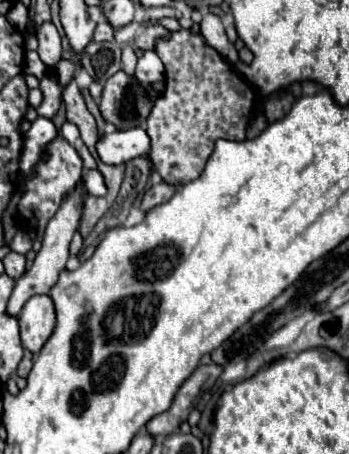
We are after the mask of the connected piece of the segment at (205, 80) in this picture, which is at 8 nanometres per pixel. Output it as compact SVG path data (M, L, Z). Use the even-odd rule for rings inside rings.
M181 29L177 33L171 33L169 41L159 41L155 45L155 51L165 63L165 91L155 101L153 111L147 119L147 135L151 137L149 159L153 163L153 171L159 173L167 185L179 187L201 175L209 155L213 153L213 145L217 139L229 141L245 139L245 129L253 109L255 91L245 79L239 77L237 71L233 71L235 67L231 63L227 63L213 47L205 43L201 33L193 35L187 29Z

